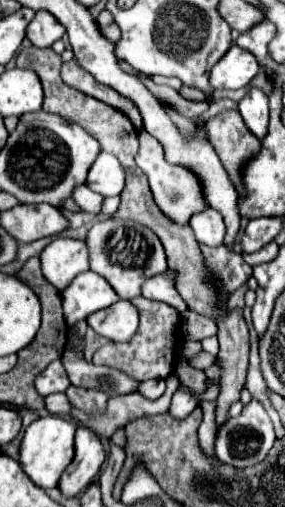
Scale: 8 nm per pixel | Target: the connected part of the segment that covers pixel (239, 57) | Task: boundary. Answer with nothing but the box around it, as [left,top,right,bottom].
[210,45,258,89]

